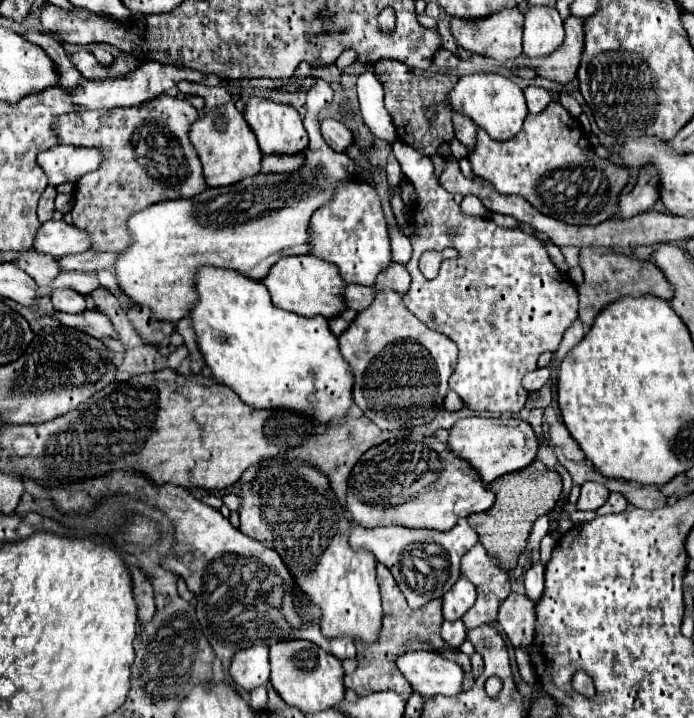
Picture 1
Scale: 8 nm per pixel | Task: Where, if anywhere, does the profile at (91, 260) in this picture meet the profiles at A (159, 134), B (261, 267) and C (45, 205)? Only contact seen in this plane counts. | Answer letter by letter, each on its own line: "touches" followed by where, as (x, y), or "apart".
A: touches (103, 251)
B: touches (114, 261)
C: apart

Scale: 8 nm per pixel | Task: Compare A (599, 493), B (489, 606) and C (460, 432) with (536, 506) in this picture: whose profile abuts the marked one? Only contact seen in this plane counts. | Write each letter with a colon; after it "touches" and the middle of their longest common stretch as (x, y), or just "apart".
A: apart
B: touches (494, 557)
C: touches (510, 471)

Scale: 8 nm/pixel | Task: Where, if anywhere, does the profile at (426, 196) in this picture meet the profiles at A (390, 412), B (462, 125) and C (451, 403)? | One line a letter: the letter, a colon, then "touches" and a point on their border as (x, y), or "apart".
A: touches (435, 331)
B: apart
C: touches (458, 395)

